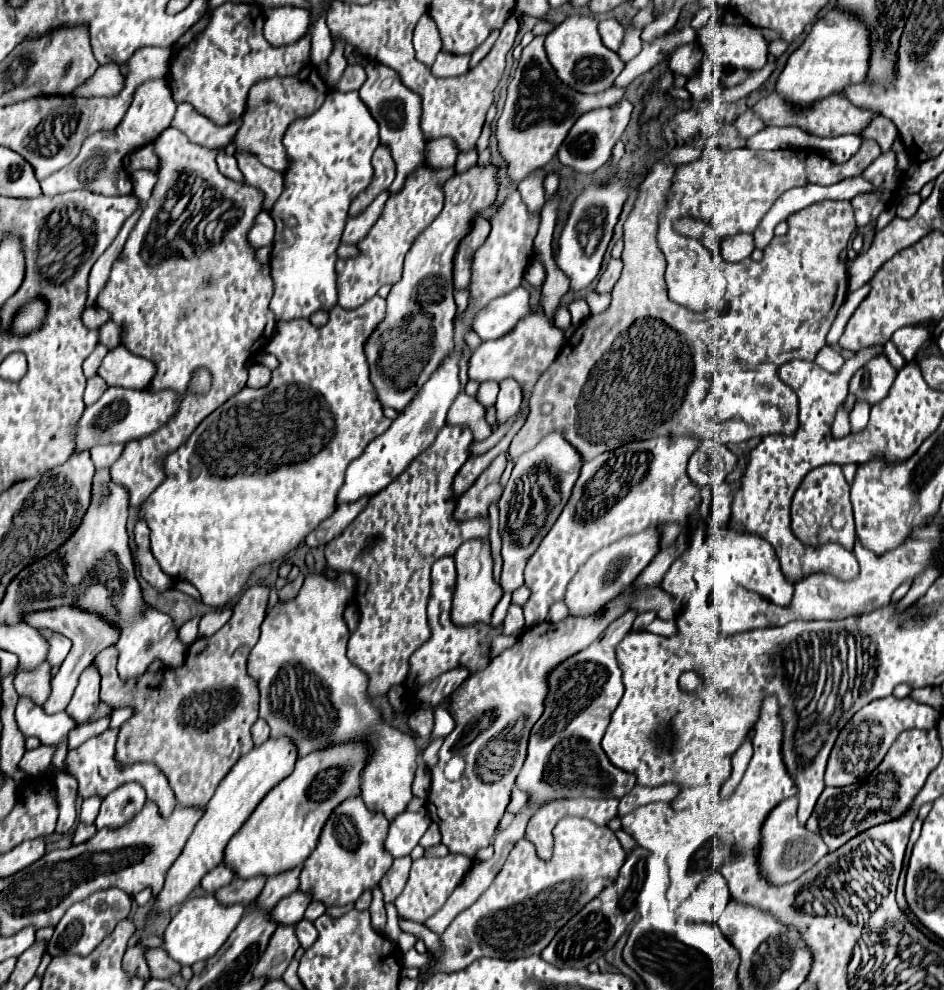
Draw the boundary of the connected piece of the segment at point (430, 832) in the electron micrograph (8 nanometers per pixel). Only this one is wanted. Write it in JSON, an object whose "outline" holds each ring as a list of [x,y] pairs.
{"outline":[[[432,822],[432,824],[428,826],[428,830],[424,832],[424,836],[420,838],[420,846],[428,848],[428,846],[434,846],[434,844],[440,844],[440,832],[438,832],[436,824]]]}

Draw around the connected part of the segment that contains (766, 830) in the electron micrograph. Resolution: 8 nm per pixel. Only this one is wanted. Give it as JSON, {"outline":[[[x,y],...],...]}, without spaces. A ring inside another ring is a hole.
{"outline":[[[796,796],[782,800],[776,808],[770,810],[766,816],[762,828],[760,828],[760,846],[756,850],[756,866],[760,872],[764,872],[764,880],[768,884],[788,884],[796,880],[800,874],[810,870],[826,852],[826,844],[820,840],[820,836],[808,832],[804,826],[796,820]]]}

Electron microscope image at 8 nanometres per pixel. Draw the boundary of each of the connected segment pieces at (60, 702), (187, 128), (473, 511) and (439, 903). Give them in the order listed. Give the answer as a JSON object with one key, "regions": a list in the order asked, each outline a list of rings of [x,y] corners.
{"regions":[[[[56,608],[52,612],[40,612],[40,616],[32,616],[30,624],[36,628],[50,628],[50,630],[64,634],[66,638],[72,640],[72,652],[68,654],[68,658],[62,662],[60,670],[52,678],[52,692],[50,692],[48,700],[42,704],[44,712],[56,714],[68,706],[68,700],[72,698],[74,688],[78,686],[80,674],[92,664],[94,656],[100,650],[104,650],[106,646],[112,646],[118,640],[118,632],[116,632],[116,628],[112,628],[112,624],[108,624],[106,620],[100,620],[100,616],[92,616],[92,614],[80,612],[76,608]]],[[[178,102],[176,104],[176,114],[172,118],[174,128],[184,132],[194,144],[206,146],[206,148],[226,146],[232,140],[232,136],[236,134],[236,130],[240,128],[240,122],[242,120],[230,122],[226,126],[216,126],[208,118],[198,114],[194,110],[194,106],[190,106],[188,102]]],[[[500,454],[482,474],[480,478],[456,500],[454,520],[464,522],[472,518],[486,518],[490,504],[496,504],[502,496],[500,476],[506,468],[506,454]]],[[[448,854],[444,858],[418,858],[412,864],[410,870],[410,880],[404,892],[396,898],[396,908],[400,918],[414,920],[414,922],[426,922],[430,916],[434,916],[448,900],[448,896],[454,892],[454,888],[460,884],[468,868],[472,866],[472,860],[462,854]]]]}

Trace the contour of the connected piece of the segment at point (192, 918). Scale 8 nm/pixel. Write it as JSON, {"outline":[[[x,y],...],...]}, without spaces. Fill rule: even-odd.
{"outline":[[[202,896],[202,898],[190,898],[186,900],[176,916],[170,920],[168,928],[164,930],[164,950],[172,960],[176,960],[180,966],[192,966],[198,960],[206,960],[208,956],[216,954],[216,950],[226,942],[230,932],[236,928],[244,914],[244,906],[222,906],[214,896]]]}

